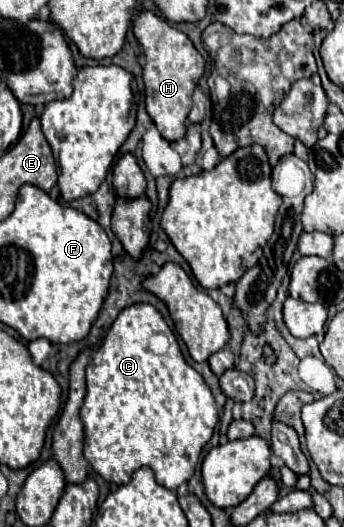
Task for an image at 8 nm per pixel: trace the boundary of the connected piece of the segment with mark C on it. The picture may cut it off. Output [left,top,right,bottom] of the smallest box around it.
[81,304,219,490]

